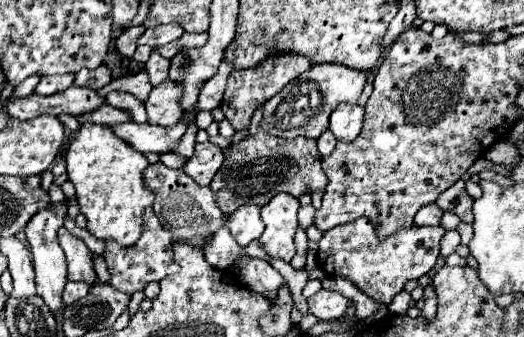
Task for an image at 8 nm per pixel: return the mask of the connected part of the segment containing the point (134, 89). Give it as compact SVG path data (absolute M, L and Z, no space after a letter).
M139 71L135 75L125 75L119 79L113 79L109 85L105 85L103 89L99 89L99 95L107 95L109 91L127 91L131 95L135 95L139 101L145 101L151 93L153 85L149 83L149 75L145 71Z

